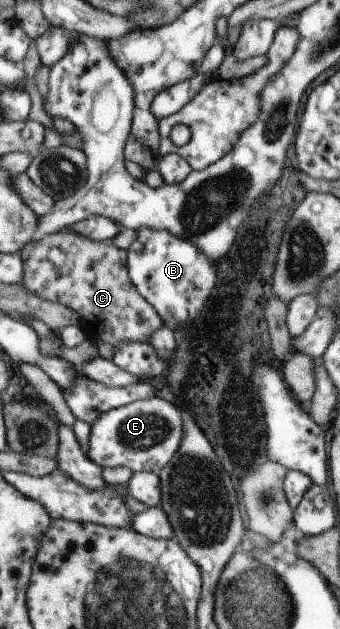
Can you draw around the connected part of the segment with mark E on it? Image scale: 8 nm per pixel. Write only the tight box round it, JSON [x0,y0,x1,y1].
[89,398,185,474]

